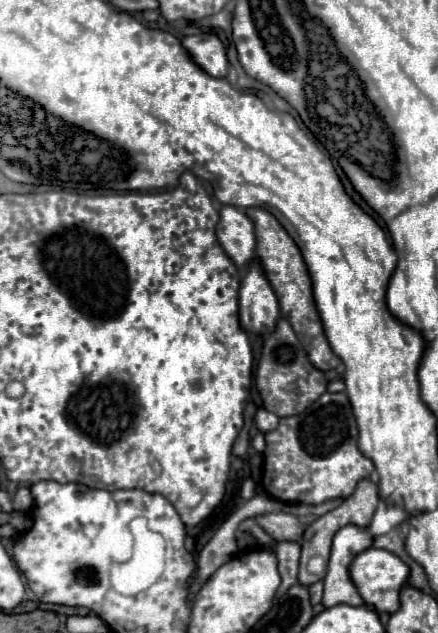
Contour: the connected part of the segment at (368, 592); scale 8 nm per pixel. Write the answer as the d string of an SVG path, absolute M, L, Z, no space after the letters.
M367 548L351 564L351 578L361 598L365 604L373 604L379 612L395 612L399 608L399 590L407 584L409 574L409 566L399 556L381 548Z

